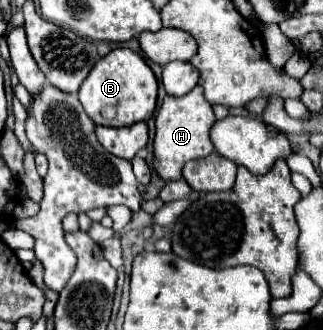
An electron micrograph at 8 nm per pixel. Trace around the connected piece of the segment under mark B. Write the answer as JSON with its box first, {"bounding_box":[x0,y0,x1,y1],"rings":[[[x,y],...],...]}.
{"bounding_box":[80,47,158,127],"rings":[[[118,47],[94,65],[94,71],[90,71],[86,83],[80,87],[80,103],[96,125],[126,127],[138,121],[146,121],[154,113],[156,93],[158,81],[146,61],[132,49]]]}

